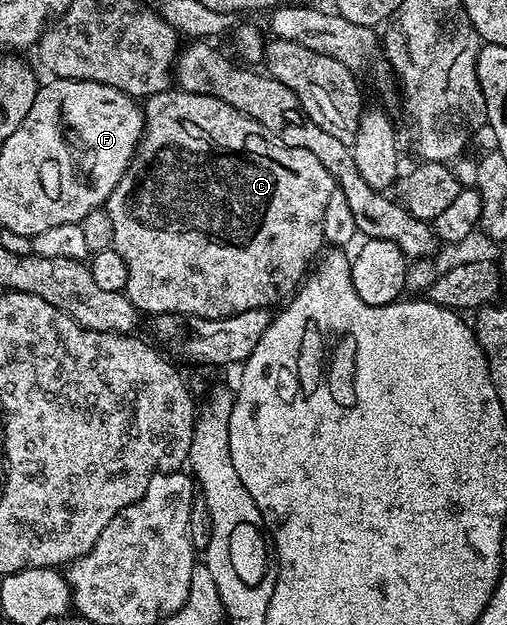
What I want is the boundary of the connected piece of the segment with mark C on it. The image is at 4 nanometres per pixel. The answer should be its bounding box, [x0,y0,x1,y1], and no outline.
[105,88,337,318]

